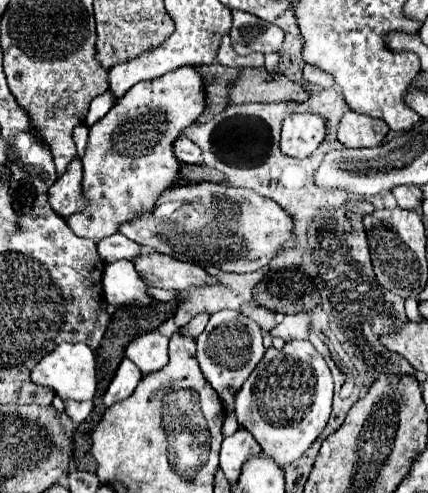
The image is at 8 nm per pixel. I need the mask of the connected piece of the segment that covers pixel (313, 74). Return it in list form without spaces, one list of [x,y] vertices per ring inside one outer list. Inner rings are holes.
[[[304,65],[304,81],[312,83],[312,85],[320,85],[320,87],[328,87],[334,84],[334,79],[328,73],[322,73],[318,67],[314,65]]]

